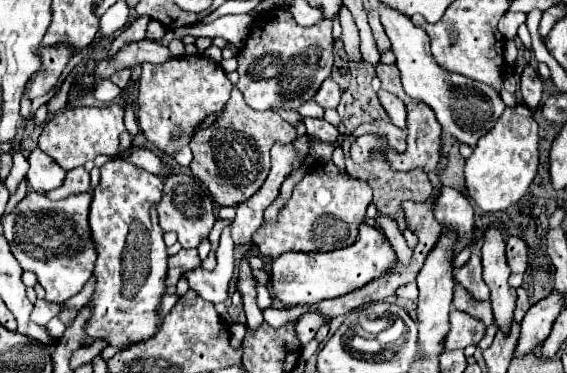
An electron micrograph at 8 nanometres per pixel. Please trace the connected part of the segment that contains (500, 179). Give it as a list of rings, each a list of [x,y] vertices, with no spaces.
[[[524,104],[506,108],[496,126],[480,138],[474,154],[466,160],[466,192],[484,212],[500,212],[520,200],[538,172],[538,124]]]

